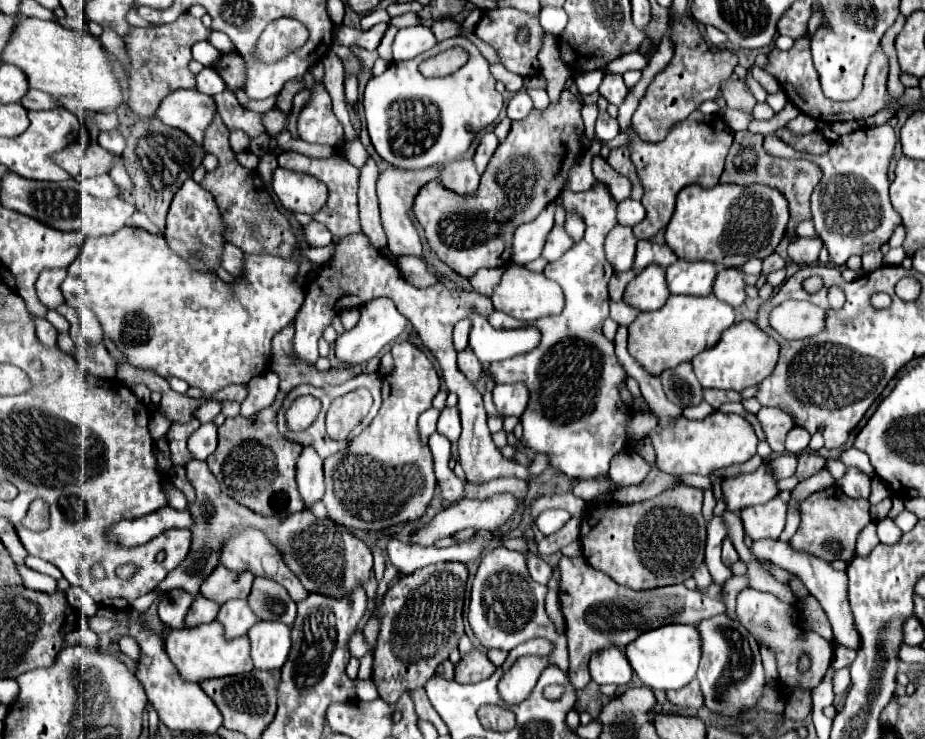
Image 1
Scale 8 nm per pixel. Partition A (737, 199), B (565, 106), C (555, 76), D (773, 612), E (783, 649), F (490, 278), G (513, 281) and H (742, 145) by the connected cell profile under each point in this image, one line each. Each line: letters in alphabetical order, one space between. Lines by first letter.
A
B
C
D E
F
G
H

